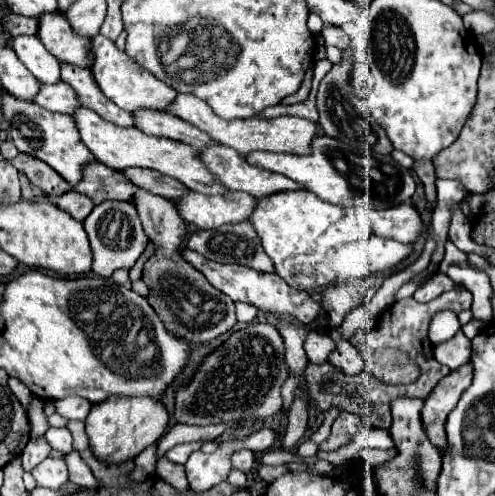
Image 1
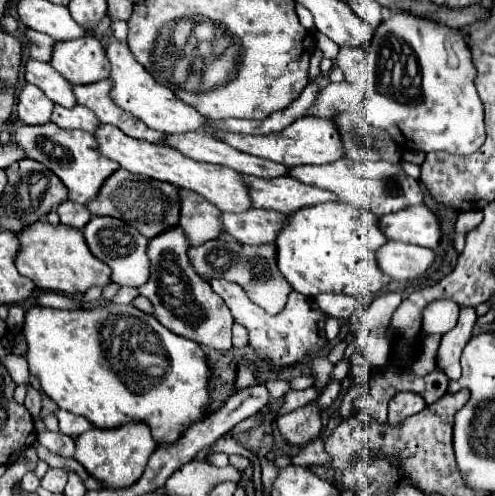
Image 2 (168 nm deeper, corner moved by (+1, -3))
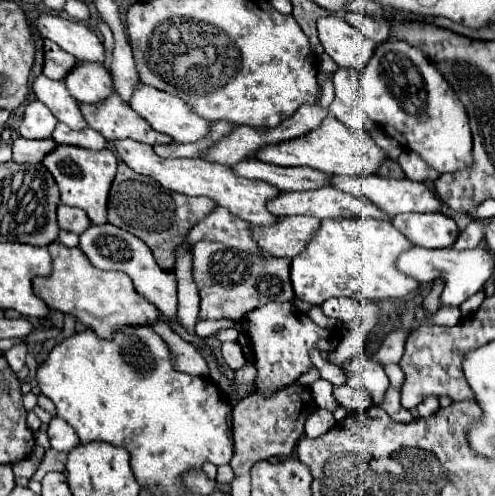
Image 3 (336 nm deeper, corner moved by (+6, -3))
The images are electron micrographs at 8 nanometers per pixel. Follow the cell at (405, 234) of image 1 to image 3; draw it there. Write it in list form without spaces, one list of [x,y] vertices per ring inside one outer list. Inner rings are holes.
[[[404,213],[396,215],[392,225],[418,247],[444,249],[452,247],[458,239],[458,225],[442,213]]]

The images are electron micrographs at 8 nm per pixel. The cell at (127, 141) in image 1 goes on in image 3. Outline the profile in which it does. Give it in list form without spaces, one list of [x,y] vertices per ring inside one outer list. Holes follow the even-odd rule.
[[[116,141],[116,149],[118,149],[118,155],[122,157],[122,161],[130,169],[152,177],[164,189],[170,189],[170,191],[176,191],[182,195],[190,195],[190,197],[208,197],[214,203],[218,203],[220,207],[226,207],[230,213],[234,213],[236,217],[242,217],[244,221],[248,221],[252,225],[266,225],[268,227],[268,225],[274,225],[280,221],[280,217],[272,215],[266,209],[266,203],[270,199],[274,199],[276,195],[280,195],[280,189],[276,189],[274,185],[266,185],[264,181],[238,177],[236,173],[232,173],[230,167],[218,165],[218,163],[208,163],[200,157],[162,159],[152,151],[150,145],[138,143],[138,141]]]

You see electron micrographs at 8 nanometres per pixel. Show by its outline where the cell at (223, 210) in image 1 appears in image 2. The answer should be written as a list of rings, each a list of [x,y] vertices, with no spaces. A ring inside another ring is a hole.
[[[247,209],[245,213],[221,213],[219,217],[225,233],[247,245],[273,243],[285,215],[271,209]]]

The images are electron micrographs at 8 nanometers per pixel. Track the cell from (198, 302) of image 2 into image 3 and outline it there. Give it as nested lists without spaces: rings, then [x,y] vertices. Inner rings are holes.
[[[222,343],[220,345],[220,353],[222,353],[226,365],[232,371],[238,371],[240,367],[246,365],[246,357],[244,357],[244,353],[242,353],[242,349],[240,349],[238,343]]]

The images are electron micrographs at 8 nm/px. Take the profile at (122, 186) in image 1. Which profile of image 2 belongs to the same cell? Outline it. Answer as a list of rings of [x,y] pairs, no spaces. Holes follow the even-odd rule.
[[[117,169],[111,177],[105,179],[105,183],[101,185],[97,197],[87,203],[87,209],[93,215],[119,217],[127,223],[131,221],[131,225],[135,225],[141,235],[155,237],[155,233],[161,233],[163,229],[179,223],[179,197],[177,197],[177,191],[179,189],[175,185],[155,181],[155,179],[149,179],[149,177],[131,175],[125,169]]]

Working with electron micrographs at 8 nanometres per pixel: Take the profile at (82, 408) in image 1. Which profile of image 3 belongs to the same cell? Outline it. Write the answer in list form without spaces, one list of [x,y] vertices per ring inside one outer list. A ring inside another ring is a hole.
[[[54,417],[54,419],[50,421],[48,437],[50,437],[52,449],[56,449],[56,451],[70,453],[74,447],[80,445],[78,435],[74,433],[74,429],[70,429],[70,425],[64,425],[64,421],[62,421],[60,417]]]

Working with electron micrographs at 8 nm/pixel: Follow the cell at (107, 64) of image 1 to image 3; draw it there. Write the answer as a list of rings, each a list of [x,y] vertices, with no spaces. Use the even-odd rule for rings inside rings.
[[[138,83],[138,89],[134,91],[132,109],[138,115],[142,115],[156,131],[170,135],[176,143],[196,143],[196,141],[204,139],[210,133],[210,129],[212,129],[212,123],[202,119],[202,117],[198,117],[180,97],[174,97],[170,93],[158,91],[158,89],[142,85],[142,83]]]

